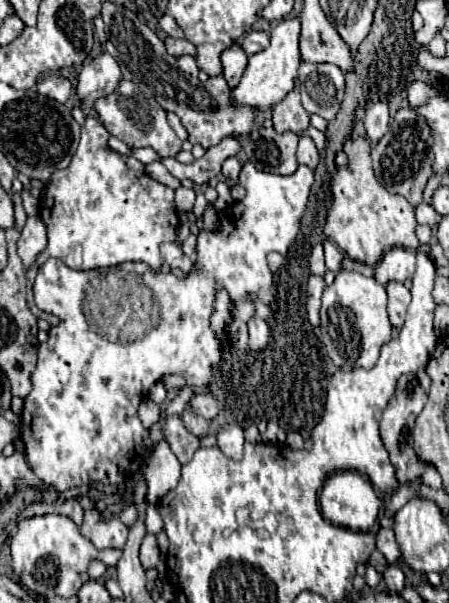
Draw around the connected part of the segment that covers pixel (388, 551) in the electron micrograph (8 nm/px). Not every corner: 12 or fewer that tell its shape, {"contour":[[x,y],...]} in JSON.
{"contour":[[379,529],[377,549],[387,563],[399,559],[393,529]]}

